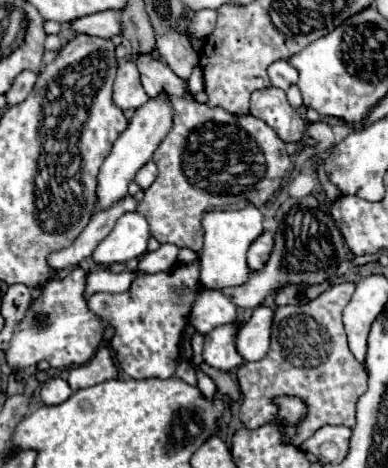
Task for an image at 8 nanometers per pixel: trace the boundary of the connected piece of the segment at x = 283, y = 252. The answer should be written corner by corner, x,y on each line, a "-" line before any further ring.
314,195
300,199
288,197
274,215
274,249
262,271
250,273
244,285
220,289
234,305
238,307
258,307
264,299
280,291
286,285
318,285
336,275
338,265
350,255
344,243
340,229
334,225
332,217
320,209
320,203

